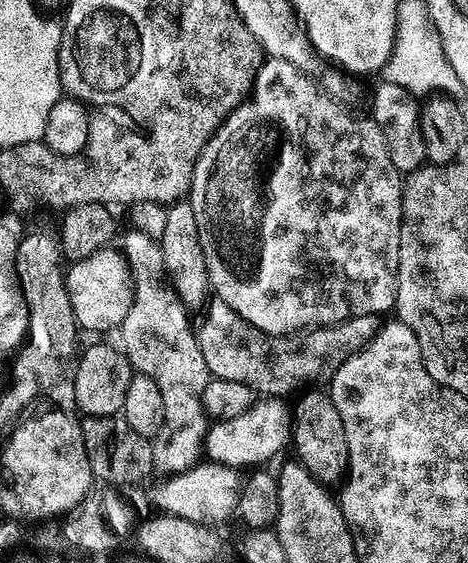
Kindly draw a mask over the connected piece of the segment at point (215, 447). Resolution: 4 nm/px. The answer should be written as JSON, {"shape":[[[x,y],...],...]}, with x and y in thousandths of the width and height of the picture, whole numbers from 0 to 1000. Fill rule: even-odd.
{"shape":[[[560,709],[553,710],[532,732],[521,737],[504,737],[485,748],[459,746],[442,760],[436,805],[455,824],[483,826],[489,833],[511,837],[524,835],[524,826],[532,829],[560,829],[577,819],[603,796],[618,792],[624,783],[624,734],[611,719],[613,714],[603,709]]]}

